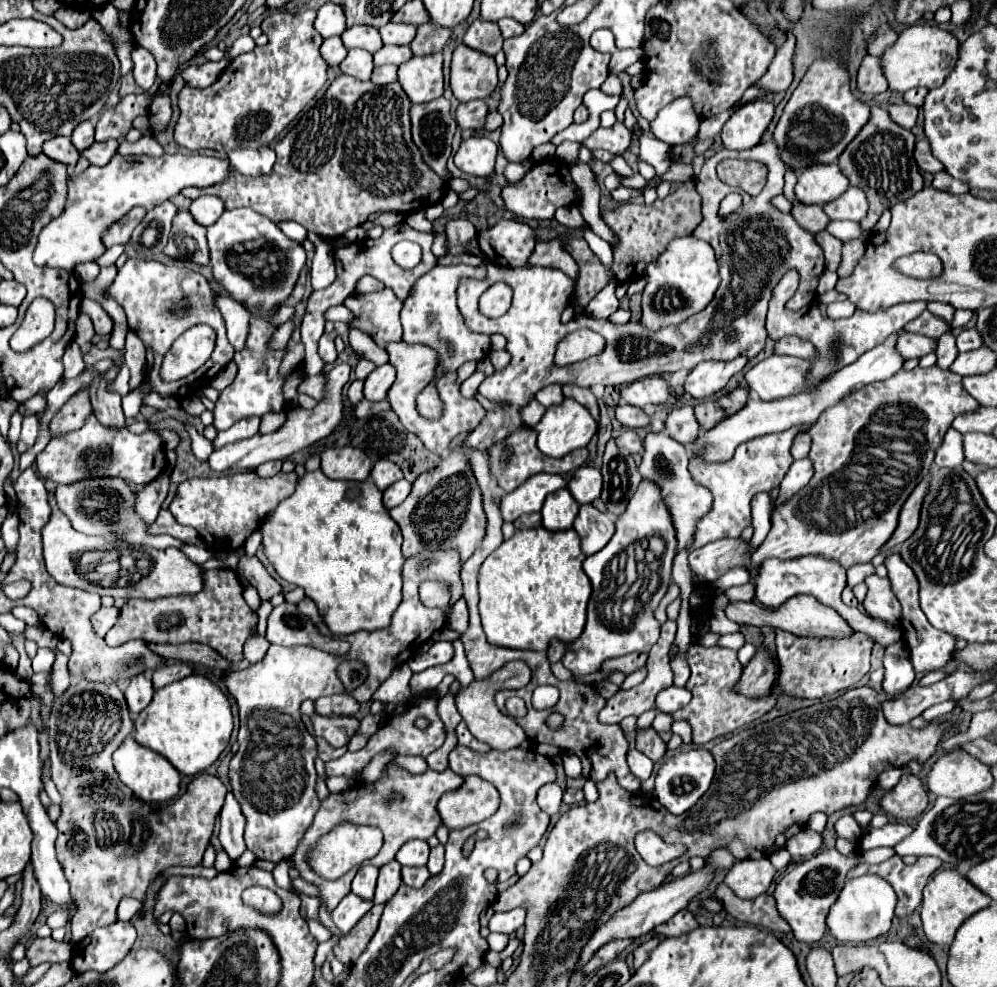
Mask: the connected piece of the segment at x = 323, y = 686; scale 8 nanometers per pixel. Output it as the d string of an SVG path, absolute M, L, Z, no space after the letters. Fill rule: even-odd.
M270 646L260 664L232 672L224 678L240 708L240 748L230 760L230 784L234 798L246 816L246 846L260 860L276 864L290 858L320 808L320 800L314 790L314 758L318 756L316 740L302 724L300 702L306 698L346 692L336 676L336 666L342 659L313 646ZM288 798L300 800L292 804L310 804L306 812L308 816L298 816L304 814L302 806L294 806L290 812L290 806L286 806Z

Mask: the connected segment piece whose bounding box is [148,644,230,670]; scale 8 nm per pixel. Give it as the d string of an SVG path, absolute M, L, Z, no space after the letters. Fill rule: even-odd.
M148 644L148 648L164 660L204 664L204 666L220 668L220 670L230 668L228 660L224 662L224 658L216 650L212 650L210 646L204 646L204 644L176 644L176 646L172 646L172 644Z

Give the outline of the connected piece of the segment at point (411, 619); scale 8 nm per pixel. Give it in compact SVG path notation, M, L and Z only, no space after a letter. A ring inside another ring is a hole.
M408 558L404 562L404 572L402 572L402 578L404 578L404 586L402 586L402 602L398 606L398 610L394 612L392 616L392 624L384 630L376 630L376 632L356 632L352 636L344 636L344 640L350 642L350 652L346 654L346 658L358 658L362 660L366 666L368 666L368 672L370 676L366 678L366 682L362 686L358 686L356 690L350 692L350 696L356 700L356 702L370 702L372 694L378 690L378 686L388 678L388 674L396 668L396 664L402 664L408 660L408 656L416 654L416 650L426 642L430 640L430 636L436 632L436 630L442 630L446 626L446 610L442 608L426 608L420 598L418 598L418 586L422 582L420 574L416 572L416 566L418 566L418 560Z

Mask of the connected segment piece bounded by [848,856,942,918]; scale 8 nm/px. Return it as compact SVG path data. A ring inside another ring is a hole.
M894 856L880 864L866 864L860 862L848 872L848 880L864 874L876 874L892 884L898 904L896 904L896 916L906 918L912 914L920 902L922 902L922 890L928 884L928 878L942 866L940 858L918 858L916 864L906 866L900 856Z

